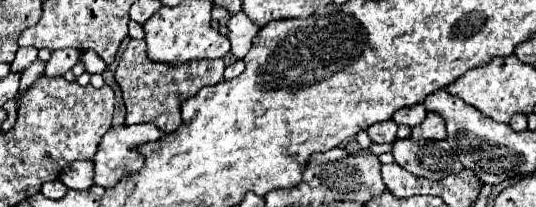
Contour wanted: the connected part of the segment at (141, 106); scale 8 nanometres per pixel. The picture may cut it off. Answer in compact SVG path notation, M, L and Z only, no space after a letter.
M131 40L123 50L123 56L115 70L115 80L123 92L123 102L127 108L125 124L153 122L163 132L175 132L181 124L181 102L195 96L199 88L221 82L223 70L225 64L221 58L193 60L189 64L155 64L147 56L145 40Z

